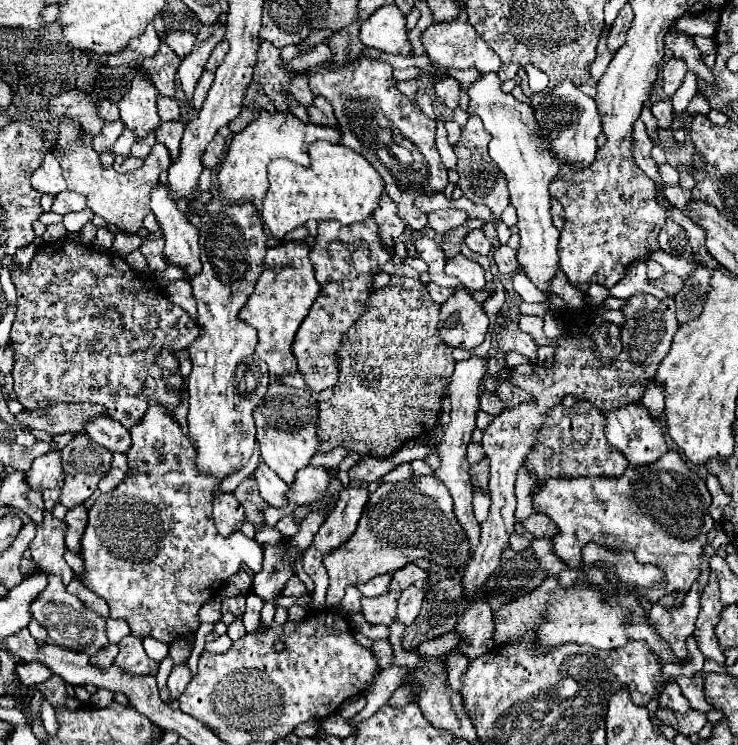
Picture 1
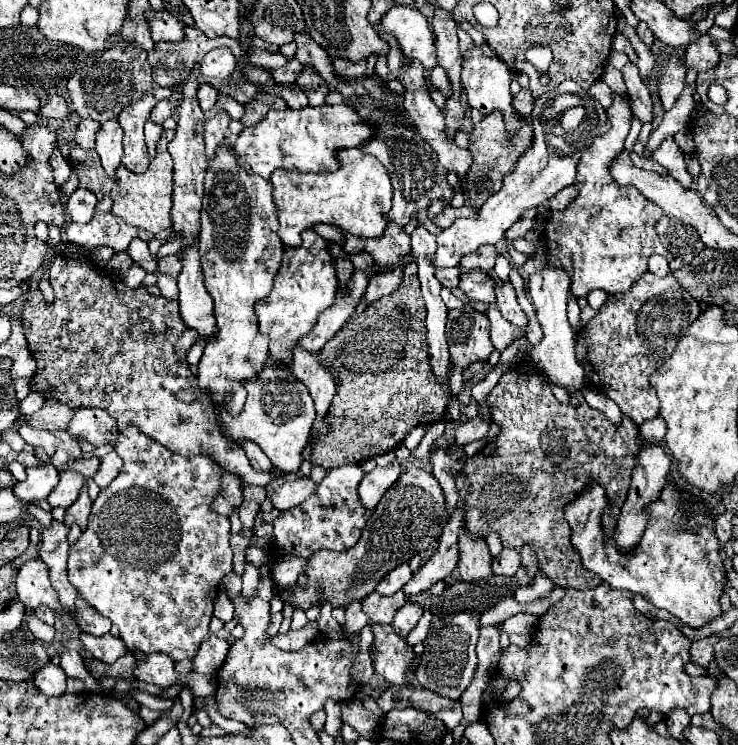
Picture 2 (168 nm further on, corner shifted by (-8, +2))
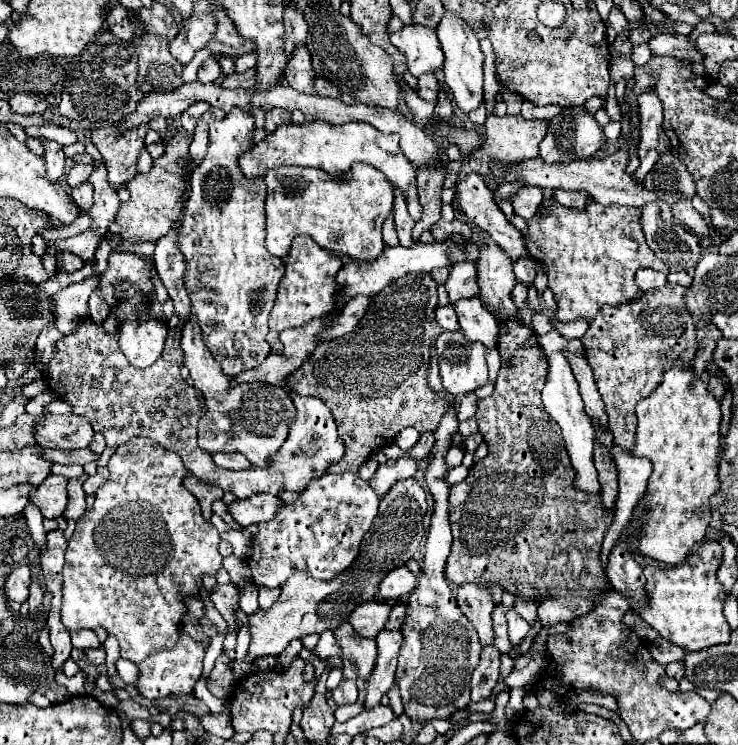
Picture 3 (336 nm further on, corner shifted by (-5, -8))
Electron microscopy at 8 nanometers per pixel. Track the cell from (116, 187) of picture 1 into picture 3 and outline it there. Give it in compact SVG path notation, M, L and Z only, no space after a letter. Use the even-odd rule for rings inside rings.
M181 130L165 146L165 154L153 160L149 174L137 174L137 178L127 182L129 202L123 202L119 208L117 224L121 226L121 238L127 242L157 242L163 238L183 214L183 198L189 186L187 174L191 172L193 158L189 156L189 144L193 134Z

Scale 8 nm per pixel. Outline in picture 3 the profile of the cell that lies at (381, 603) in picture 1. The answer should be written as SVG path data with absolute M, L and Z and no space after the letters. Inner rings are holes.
M363 602L349 616L349 624L363 638L375 638L383 630L383 626L387 622L387 616L389 616L389 610L391 608L385 606L383 602Z

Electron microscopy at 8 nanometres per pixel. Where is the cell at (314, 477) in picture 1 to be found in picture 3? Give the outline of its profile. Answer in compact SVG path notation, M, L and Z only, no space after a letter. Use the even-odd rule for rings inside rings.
M253 494L253 498L235 500L227 506L227 512L233 516L233 520L239 526L251 526L257 522L267 522L269 518L275 518L277 510L283 504L273 494Z

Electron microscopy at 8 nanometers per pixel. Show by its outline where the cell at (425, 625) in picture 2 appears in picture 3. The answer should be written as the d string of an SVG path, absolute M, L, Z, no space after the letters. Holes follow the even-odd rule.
M394 684L389 692L387 692L387 695L389 696L390 699L390 706L394 712L394 714L399 717L401 714L404 713L402 701L401 701L401 696L399 692L399 688L396 684Z

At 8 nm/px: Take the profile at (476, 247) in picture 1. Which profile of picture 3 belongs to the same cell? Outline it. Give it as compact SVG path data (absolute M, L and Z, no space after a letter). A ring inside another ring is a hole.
M457 262L451 268L451 274L445 282L449 304L455 304L461 298L473 298L477 296L477 272L475 262Z

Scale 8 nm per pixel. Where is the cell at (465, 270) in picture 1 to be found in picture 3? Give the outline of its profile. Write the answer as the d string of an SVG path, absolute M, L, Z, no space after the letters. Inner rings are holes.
M465 298L455 304L457 316L459 316L459 326L469 342L481 342L489 350L497 346L499 338L499 322L497 318L481 304L481 300L475 298Z

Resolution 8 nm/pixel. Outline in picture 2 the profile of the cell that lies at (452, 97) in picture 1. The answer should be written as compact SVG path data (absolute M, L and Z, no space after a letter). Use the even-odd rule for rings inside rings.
M434 66L432 74L430 74L430 80L432 80L434 88L438 88L438 90L440 90L444 96L450 96L450 94L452 94L452 84L450 84L450 80L448 80L448 74L444 72L444 68L440 68L440 66Z

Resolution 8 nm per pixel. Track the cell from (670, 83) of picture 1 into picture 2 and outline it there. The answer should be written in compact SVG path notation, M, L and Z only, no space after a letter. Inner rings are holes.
M702 36L702 38L698 38L694 44L690 44L686 48L684 64L688 64L688 70L702 72L702 70L714 68L718 58L720 58L720 54L712 46L712 38L710 36Z

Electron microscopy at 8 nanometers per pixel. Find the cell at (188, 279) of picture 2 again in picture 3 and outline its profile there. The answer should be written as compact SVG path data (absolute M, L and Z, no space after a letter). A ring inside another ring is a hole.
M191 318L183 326L181 348L185 352L185 366L193 378L193 386L203 392L205 398L205 414L199 422L197 446L207 452L239 452L255 466L267 466L267 458L273 456L281 444L287 440L289 422L295 416L295 406L287 396L283 386L253 382L239 384L235 388L229 386L229 376L221 372L221 366L213 360L209 348L201 338L201 330Z

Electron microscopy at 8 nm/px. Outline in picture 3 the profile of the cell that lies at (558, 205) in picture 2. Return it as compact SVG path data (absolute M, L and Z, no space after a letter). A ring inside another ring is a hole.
M555 190L555 200L563 204L565 208L587 208L589 194L587 192L567 192L567 190Z

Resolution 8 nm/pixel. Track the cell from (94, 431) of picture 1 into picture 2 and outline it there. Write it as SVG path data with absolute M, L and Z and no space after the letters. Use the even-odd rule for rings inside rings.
M80 408L76 410L74 418L68 424L68 432L72 436L80 436L88 440L94 448L98 446L116 446L116 440L120 436L120 430L116 428L116 422L112 422L112 416L100 408Z

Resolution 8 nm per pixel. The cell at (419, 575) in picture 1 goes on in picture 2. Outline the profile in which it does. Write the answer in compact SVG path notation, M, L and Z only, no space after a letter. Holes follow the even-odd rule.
M520 362L506 372L488 394L486 404L492 422L500 424L502 432L494 442L488 442L476 456L466 460L464 474L470 480L470 496L464 508L454 510L450 522L444 526L440 556L432 556L412 574L412 580L402 588L404 594L414 596L424 592L434 582L452 574L458 564L460 528L466 528L478 538L498 532L502 544L516 550L520 550L522 544L534 546L540 558L540 570L544 570L556 586L576 590L596 588L602 580L594 572L582 568L580 556L570 544L564 504L590 480L596 480L606 488L612 502L612 508L602 518L604 528L606 532L616 528L630 486L630 474L636 464L636 424L626 415L622 416L620 424L610 422L604 412L586 404L581 392L573 394L568 404L560 404L530 362Z

